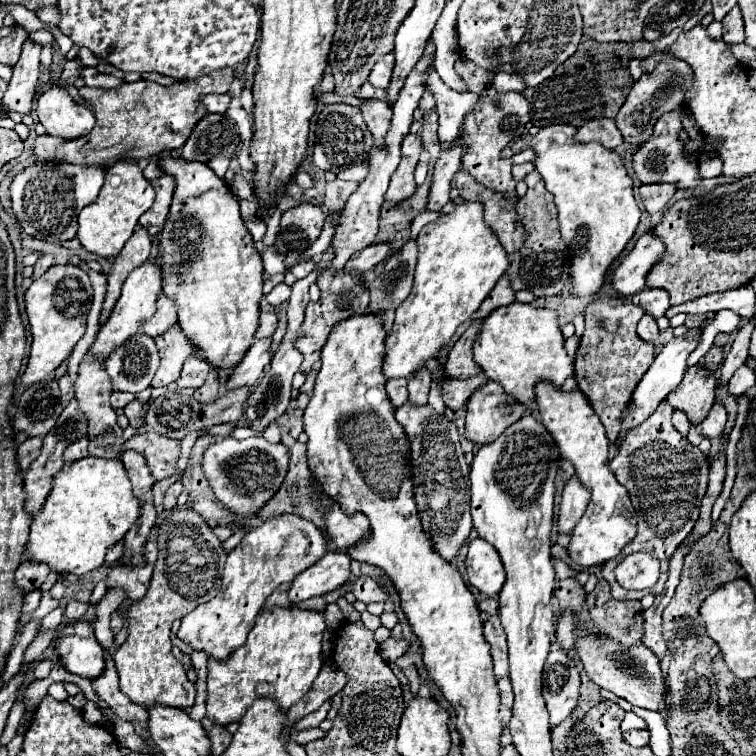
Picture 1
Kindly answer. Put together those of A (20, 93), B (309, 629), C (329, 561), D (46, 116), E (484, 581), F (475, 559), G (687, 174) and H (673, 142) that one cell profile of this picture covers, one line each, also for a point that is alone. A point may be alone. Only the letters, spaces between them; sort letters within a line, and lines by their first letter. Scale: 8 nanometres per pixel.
A
B
C
D
E F
G H

